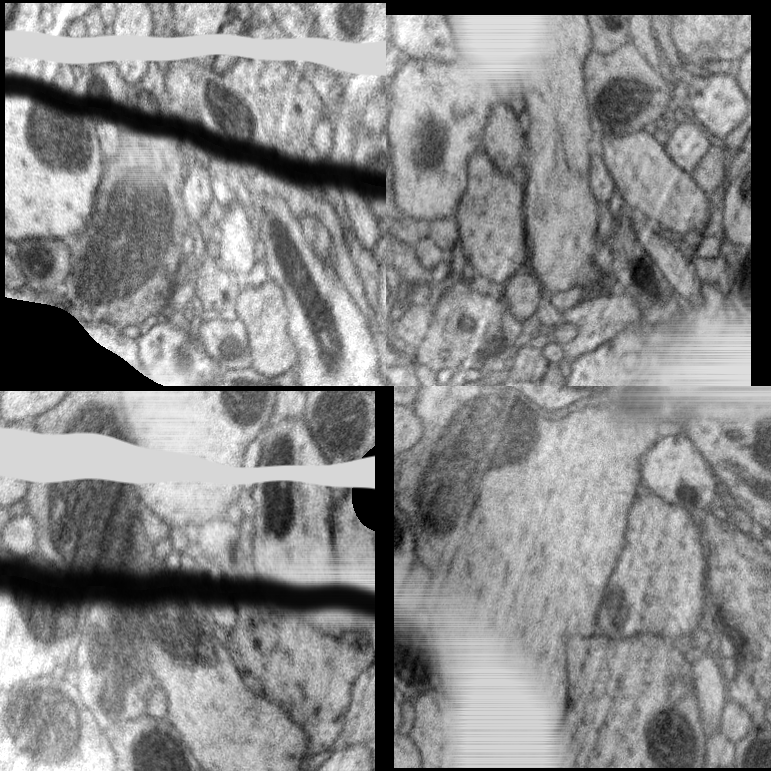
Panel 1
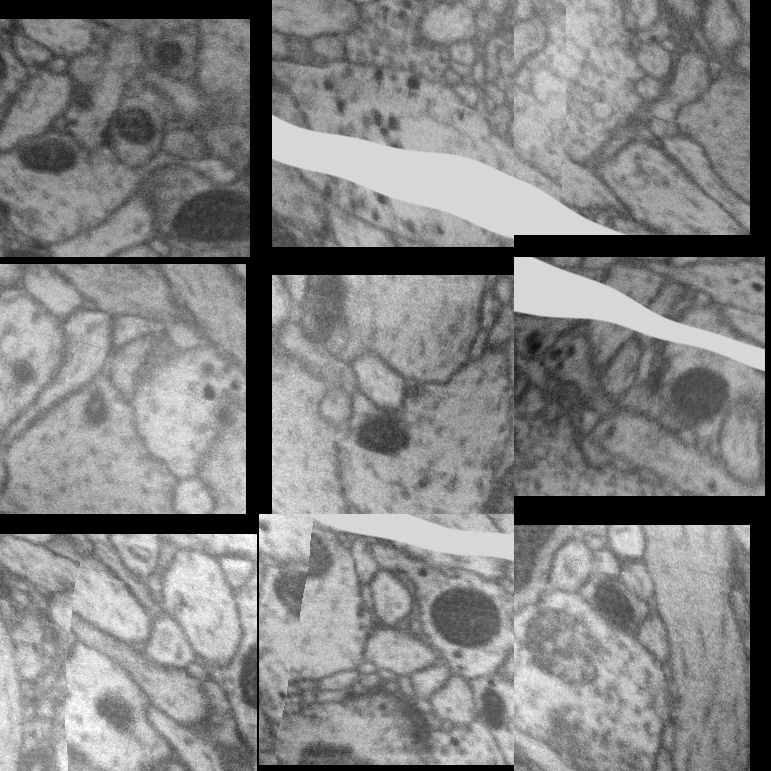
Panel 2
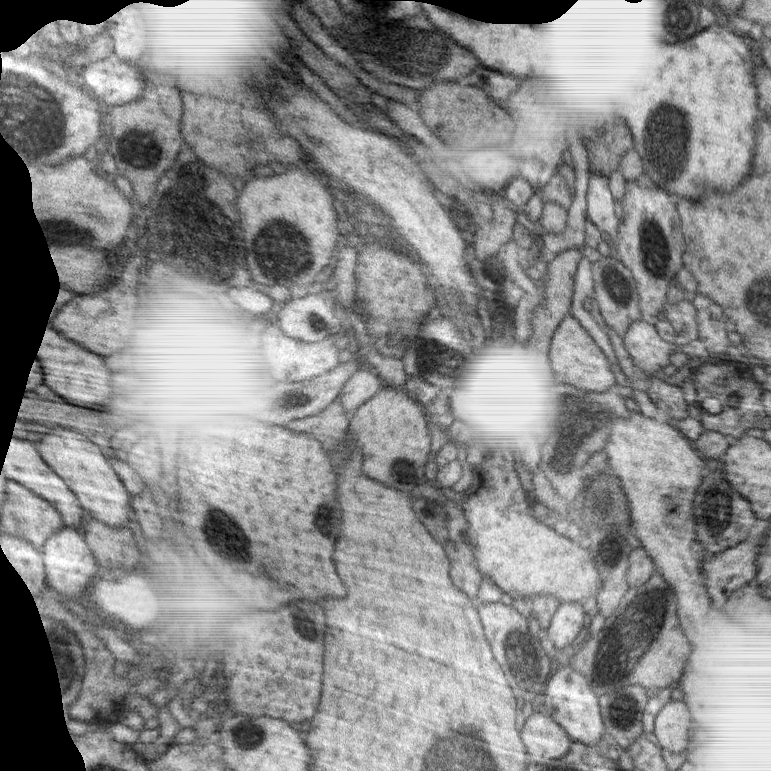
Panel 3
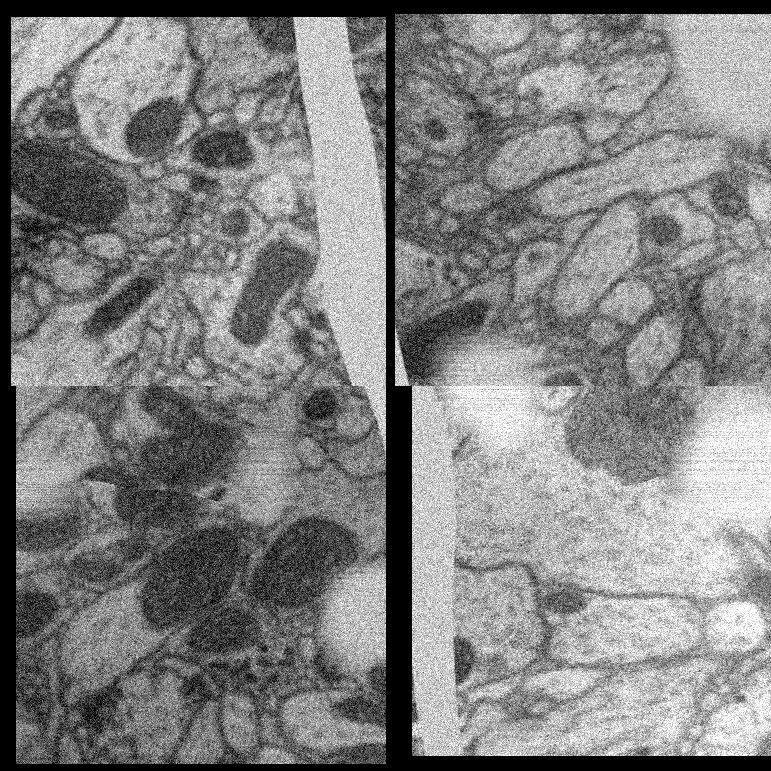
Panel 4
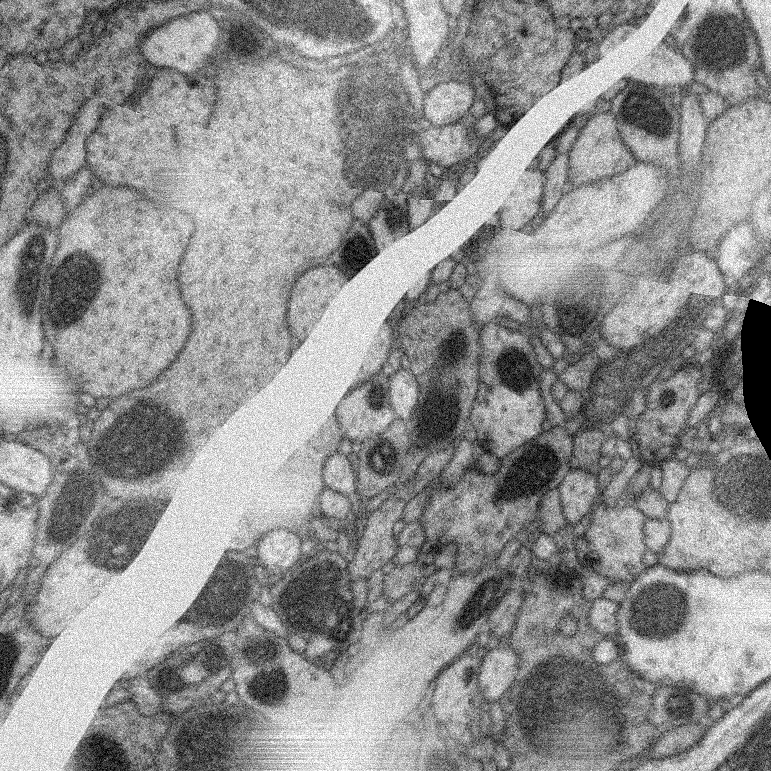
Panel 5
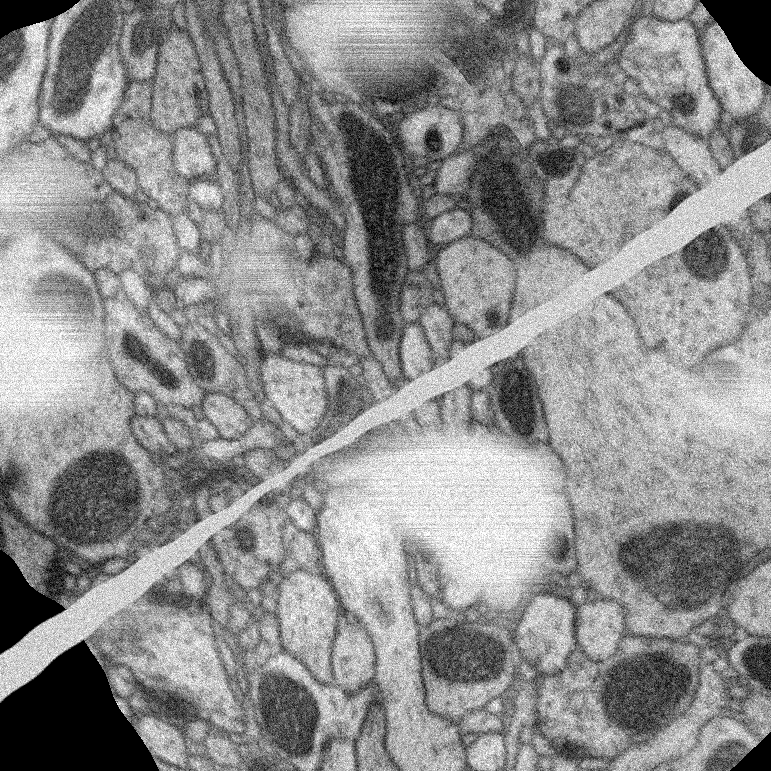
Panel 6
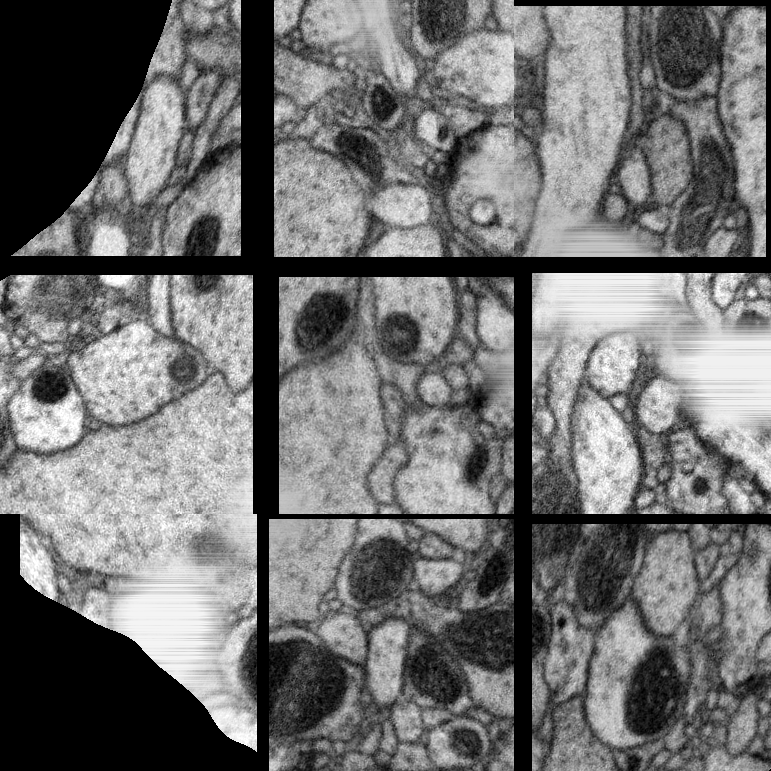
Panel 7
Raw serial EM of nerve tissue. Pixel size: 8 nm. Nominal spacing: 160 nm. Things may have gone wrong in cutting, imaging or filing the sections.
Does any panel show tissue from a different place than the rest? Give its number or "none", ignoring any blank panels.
2

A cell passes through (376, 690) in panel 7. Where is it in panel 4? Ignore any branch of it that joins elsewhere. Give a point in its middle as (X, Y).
(656, 345)

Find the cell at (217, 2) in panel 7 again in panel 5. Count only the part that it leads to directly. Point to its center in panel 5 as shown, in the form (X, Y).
(7, 461)

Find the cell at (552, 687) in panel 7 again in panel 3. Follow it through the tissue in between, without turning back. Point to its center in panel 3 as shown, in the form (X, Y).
(726, 571)

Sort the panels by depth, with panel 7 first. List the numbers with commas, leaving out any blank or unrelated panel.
7, 3, 6, 1, 4, 5

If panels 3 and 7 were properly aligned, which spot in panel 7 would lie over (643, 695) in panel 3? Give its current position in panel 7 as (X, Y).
(455, 697)

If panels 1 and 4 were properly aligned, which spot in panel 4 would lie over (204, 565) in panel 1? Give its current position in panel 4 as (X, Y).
(293, 643)

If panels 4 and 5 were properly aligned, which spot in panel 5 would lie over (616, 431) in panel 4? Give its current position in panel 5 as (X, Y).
(374, 147)

